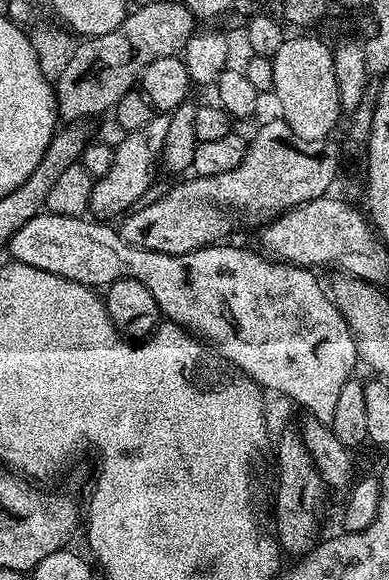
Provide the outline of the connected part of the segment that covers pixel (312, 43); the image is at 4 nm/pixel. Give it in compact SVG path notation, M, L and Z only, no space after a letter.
M283 37L280 52L273 57L272 76L274 77L273 97L278 97L278 106L282 109L281 121L290 125L290 134L295 139L303 138L306 142L322 142L338 126L338 117L344 114L340 104L340 88L336 84L334 51L325 46L318 38Z

